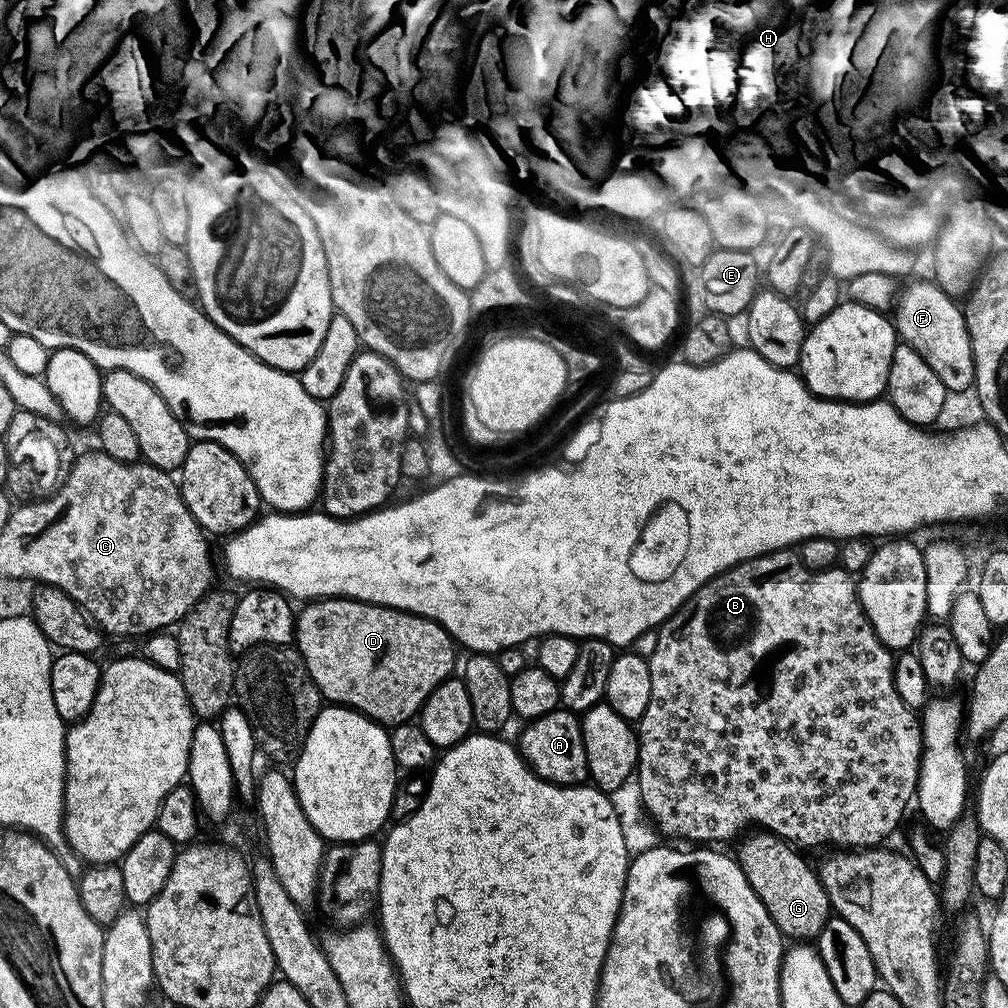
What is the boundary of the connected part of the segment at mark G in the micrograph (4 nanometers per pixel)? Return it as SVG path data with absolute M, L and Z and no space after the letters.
M763 830L748 835L737 843L738 852L734 854L747 882L787 939L794 938L798 942L814 940L832 914L829 897L820 882L819 873L813 866L811 868L793 845L780 836Z

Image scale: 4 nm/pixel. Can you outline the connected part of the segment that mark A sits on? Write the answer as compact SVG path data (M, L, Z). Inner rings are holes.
M560 706L556 711L540 716L537 720L529 720L523 725L524 733L518 739L518 751L528 767L550 784L580 786L589 779L580 721L581 717L577 713Z

